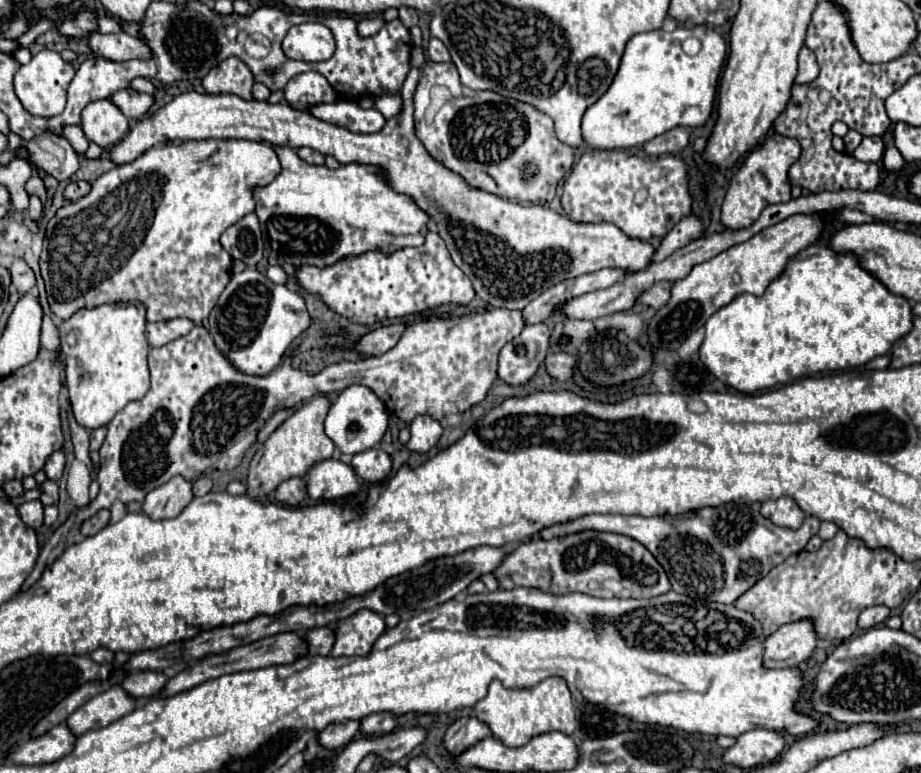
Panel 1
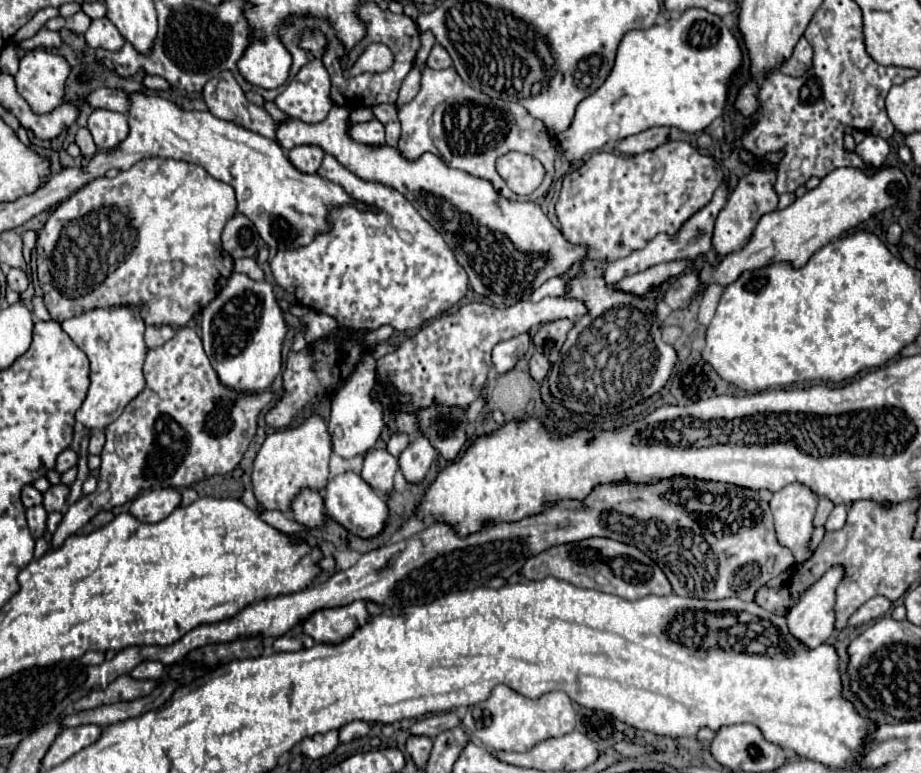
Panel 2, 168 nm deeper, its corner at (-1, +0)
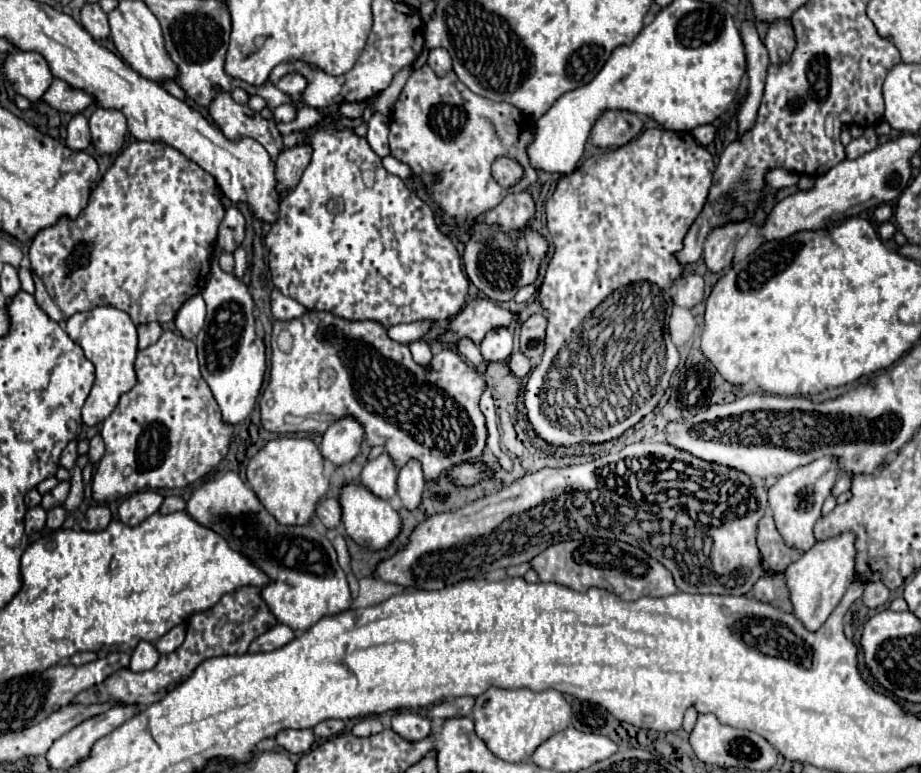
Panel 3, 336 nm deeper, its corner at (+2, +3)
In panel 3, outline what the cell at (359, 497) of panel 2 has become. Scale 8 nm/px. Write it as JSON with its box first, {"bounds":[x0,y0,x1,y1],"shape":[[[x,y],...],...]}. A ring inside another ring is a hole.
{"bounds":[338,483,400,549],"shape":[[[348,483],[340,489],[338,495],[340,507],[342,507],[342,523],[346,533],[358,543],[364,545],[368,549],[384,549],[388,547],[388,543],[400,533],[400,517],[398,513],[390,507],[390,503],[386,499],[376,497],[374,493],[370,493],[364,485],[358,483]]]}

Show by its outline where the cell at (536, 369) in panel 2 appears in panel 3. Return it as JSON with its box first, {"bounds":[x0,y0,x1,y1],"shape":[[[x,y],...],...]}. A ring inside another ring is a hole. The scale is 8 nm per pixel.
{"bounds":[508,353,532,377],"shape":[[[514,353],[512,355],[512,359],[508,361],[508,365],[510,365],[510,371],[516,375],[516,377],[528,377],[528,373],[532,371],[532,363],[528,361],[528,357],[524,357],[524,353]]]}

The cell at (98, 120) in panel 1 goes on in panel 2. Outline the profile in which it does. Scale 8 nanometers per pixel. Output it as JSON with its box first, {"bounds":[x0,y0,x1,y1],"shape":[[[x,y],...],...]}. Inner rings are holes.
{"bounds":[87,110,129,150],"shape":[[[93,110],[93,114],[89,116],[89,124],[87,124],[97,148],[101,150],[111,150],[115,146],[119,146],[125,136],[129,134],[129,126],[127,126],[127,116],[121,112],[111,112],[111,110]]]}

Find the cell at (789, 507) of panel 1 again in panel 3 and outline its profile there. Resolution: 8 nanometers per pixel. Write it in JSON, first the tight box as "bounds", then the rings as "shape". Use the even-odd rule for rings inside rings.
{"bounds":[768,457,838,553],"shape":[[[822,457],[812,461],[810,465],[798,467],[790,471],[788,475],[782,475],[776,485],[768,489],[768,503],[774,515],[774,523],[778,533],[784,537],[784,543],[792,549],[798,549],[806,553],[814,543],[814,523],[820,517],[820,509],[824,499],[830,495],[832,485],[838,479],[838,469],[836,469],[836,459],[834,457]]]}

